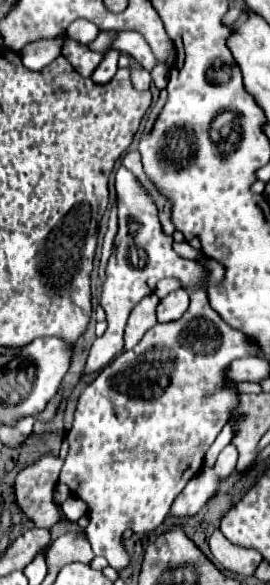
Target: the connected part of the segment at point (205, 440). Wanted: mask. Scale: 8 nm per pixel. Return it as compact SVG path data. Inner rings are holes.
M199 289L199 291L191 291L191 305L189 309L185 311L185 315L179 319L179 321L171 321L171 323L165 323L165 325L155 325L153 329L149 329L145 333L145 337L135 345L135 349L131 351L123 351L119 353L105 369L99 371L99 375L83 389L79 401L77 401L77 409L75 409L75 419L73 419L73 427L69 431L69 439L71 439L71 447L69 447L69 455L65 459L65 465L61 469L61 477L59 481L65 483L69 487L69 491L77 497L81 497L83 501L87 501L89 505L89 525L85 529L87 537L89 537L89 543L95 551L95 555L101 555L109 561L109 565L113 569L125 569L129 567L131 563L131 557L129 553L125 553L125 547L123 547L123 531L125 529L133 529L133 531L155 531L167 517L175 497L183 491L183 487L187 485L189 479L193 479L201 467L203 467L203 457L207 453L207 449L211 447L211 443L215 441L215 437L221 433L223 425L227 423L227 417L229 417L229 411L237 405L237 391L235 389L225 389L223 385L227 383L223 373L225 369L229 367L229 363L237 357L243 357L243 355L251 355L253 353L253 347L245 341L247 337L229 327L211 307L209 307L209 299L207 299L207 293L205 289Z

